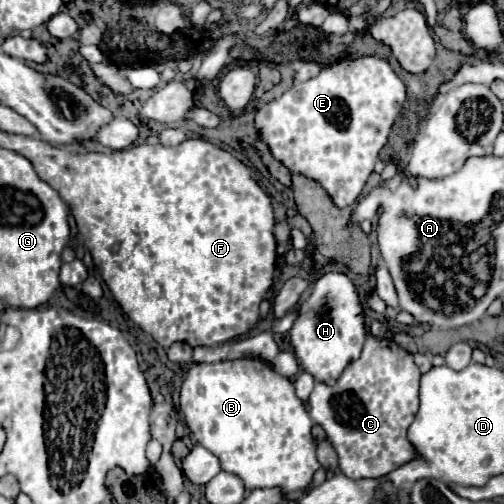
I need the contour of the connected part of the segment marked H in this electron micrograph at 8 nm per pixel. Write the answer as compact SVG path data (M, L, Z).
M324 272L310 286L310 294L298 306L298 318L290 330L290 342L302 368L316 380L332 384L340 372L356 360L366 342L366 318L356 284L344 272Z

